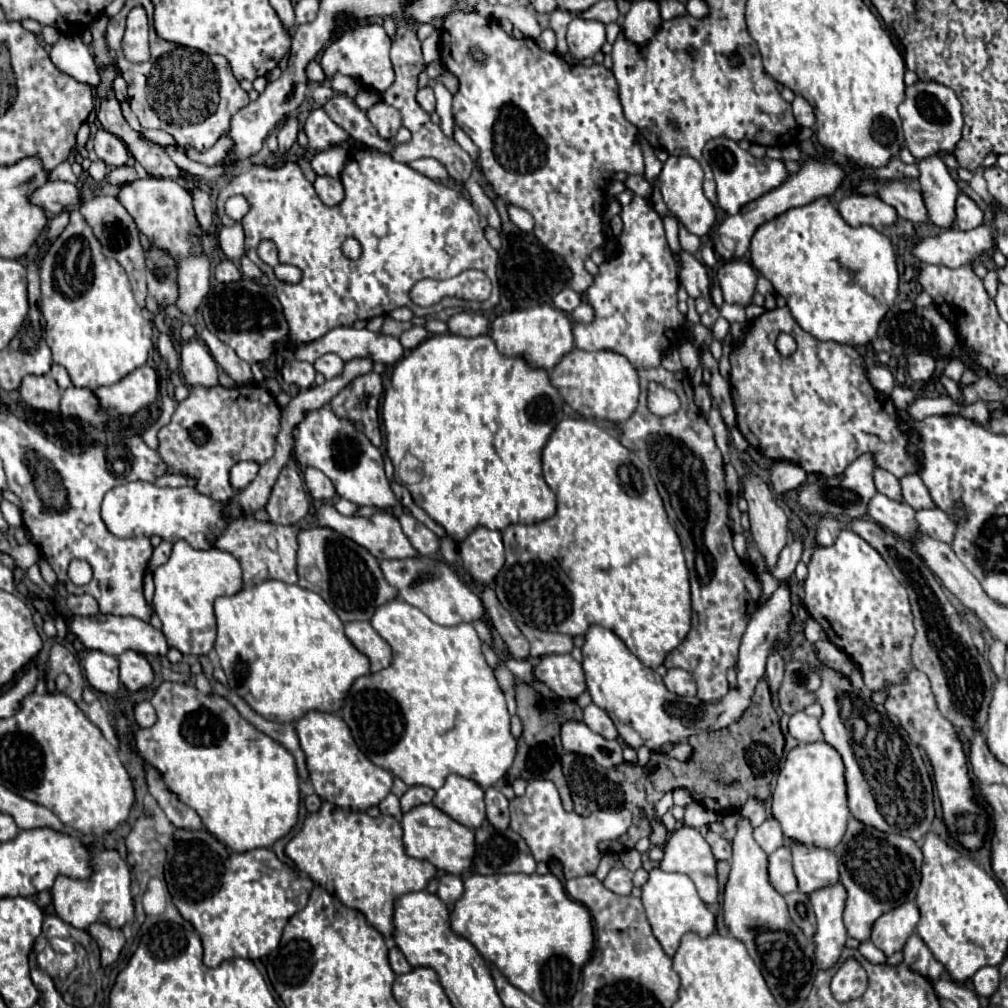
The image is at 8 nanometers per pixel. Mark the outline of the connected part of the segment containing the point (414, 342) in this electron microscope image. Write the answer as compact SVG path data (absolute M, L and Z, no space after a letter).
M409 327L407 331L403 331L403 335L399 337L399 341L401 341L401 345L405 347L405 349L415 349L421 341L425 341L427 339L427 331L425 331L425 327Z

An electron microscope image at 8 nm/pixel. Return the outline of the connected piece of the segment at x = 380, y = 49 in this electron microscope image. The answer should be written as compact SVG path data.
M367 23L367 25L359 25L359 27L351 27L347 31L343 31L325 51L321 57L321 67L325 71L325 75L333 77L335 73L343 73L349 77L359 79L363 85L377 89L379 93L383 93L395 79L393 67L391 67L391 59L389 59L389 47L391 47L391 39L385 33L385 29L377 23Z

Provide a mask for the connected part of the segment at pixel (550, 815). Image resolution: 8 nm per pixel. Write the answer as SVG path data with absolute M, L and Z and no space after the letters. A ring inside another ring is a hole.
M533 779L527 783L527 793L515 797L509 803L511 811L511 829L517 831L529 845L535 861L549 861L551 857L559 859L567 879L593 875L601 861L597 843L601 839L617 839L631 827L631 813L621 811L593 811L587 817L577 815L575 811L567 813L561 805L557 787L547 779Z

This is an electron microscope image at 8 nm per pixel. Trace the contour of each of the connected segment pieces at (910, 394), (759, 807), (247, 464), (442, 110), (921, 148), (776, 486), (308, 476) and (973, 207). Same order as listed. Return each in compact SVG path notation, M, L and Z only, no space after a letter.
M896 384L891 394L891 399L898 409L906 409L906 406L910 406L917 398L914 391L907 387Z
M749 797L749 799L747 799L747 803L741 807L739 815L749 817L751 825L753 825L753 827L759 827L759 825L767 819L767 813L765 813L765 803L761 803L759 799Z
M241 461L241 463L235 463L229 471L229 481L231 481L231 487L235 491L243 491L257 475L259 471L259 465L253 463L253 461Z
M441 81L433 89L437 97L437 113L441 117L441 129L447 137L453 137L453 111L451 111L453 95L447 91L447 87Z
M917 81L905 89L905 101L899 105L899 115L903 121L905 145L915 159L925 159L929 155L941 155L945 151L953 151L957 141L961 139L961 103L953 89L941 83L925 83Z
M775 461L775 463L771 463L769 473L771 473L771 487L779 495L793 491L793 489L801 487L801 483L807 481L807 473L799 465L793 465L793 463Z
M315 467L305 469L305 485L309 489L309 495L319 501L329 501L335 497L335 487L329 481L329 477L323 471L317 471Z
M959 193L959 197L957 197L957 219L955 219L955 223L963 231L975 229L975 227L979 227L983 223L983 211L965 193Z

